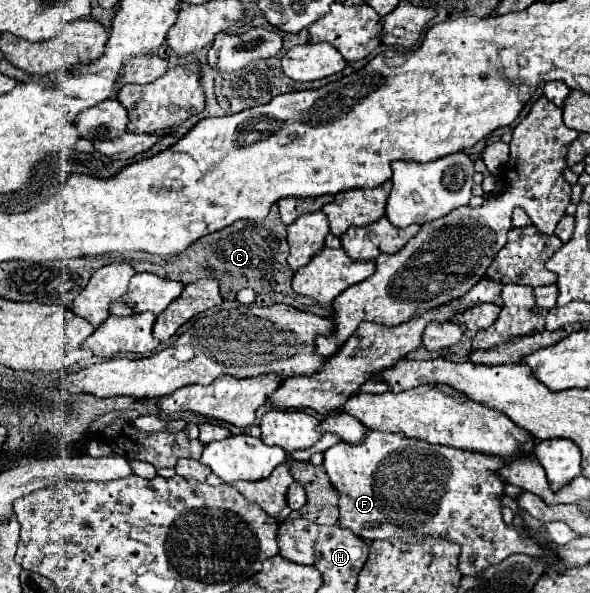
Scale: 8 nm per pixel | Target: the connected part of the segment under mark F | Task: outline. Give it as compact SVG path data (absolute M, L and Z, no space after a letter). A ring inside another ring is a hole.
M370 430L364 444L358 444L358 446L350 446L350 444L344 444L344 442L338 442L334 444L332 448L328 448L324 452L324 468L326 468L326 474L330 478L330 484L336 488L336 492L340 492L340 500L338 500L338 508L340 508L340 520L338 524L342 528L350 528L356 536L364 538L364 540L376 540L376 538L390 538L390 536L402 536L402 538L408 538L410 542L420 542L424 540L426 536L440 536L440 538L446 538L454 544L460 546L460 554L458 554L458 572L462 576L468 576L468 574L480 574L484 568L492 566L492 564L498 564L502 562L506 556L512 556L512 554L525 554L531 557L542 556L544 552L542 548L538 548L534 544L534 540L530 538L524 538L520 536L520 532L516 528L510 528L504 524L502 520L502 502L500 502L500 496L504 496L504 486L506 486L506 480L502 480L498 474L498 470L504 466L504 464L510 464L512 460L510 458L500 458L500 456L492 456L492 454L482 454L482 452L468 452L468 450L460 450L460 448L454 448L454 446L440 446L440 444L428 444L424 440L412 440L412 438L406 438L404 434L388 434L388 432L376 432L376 430Z

